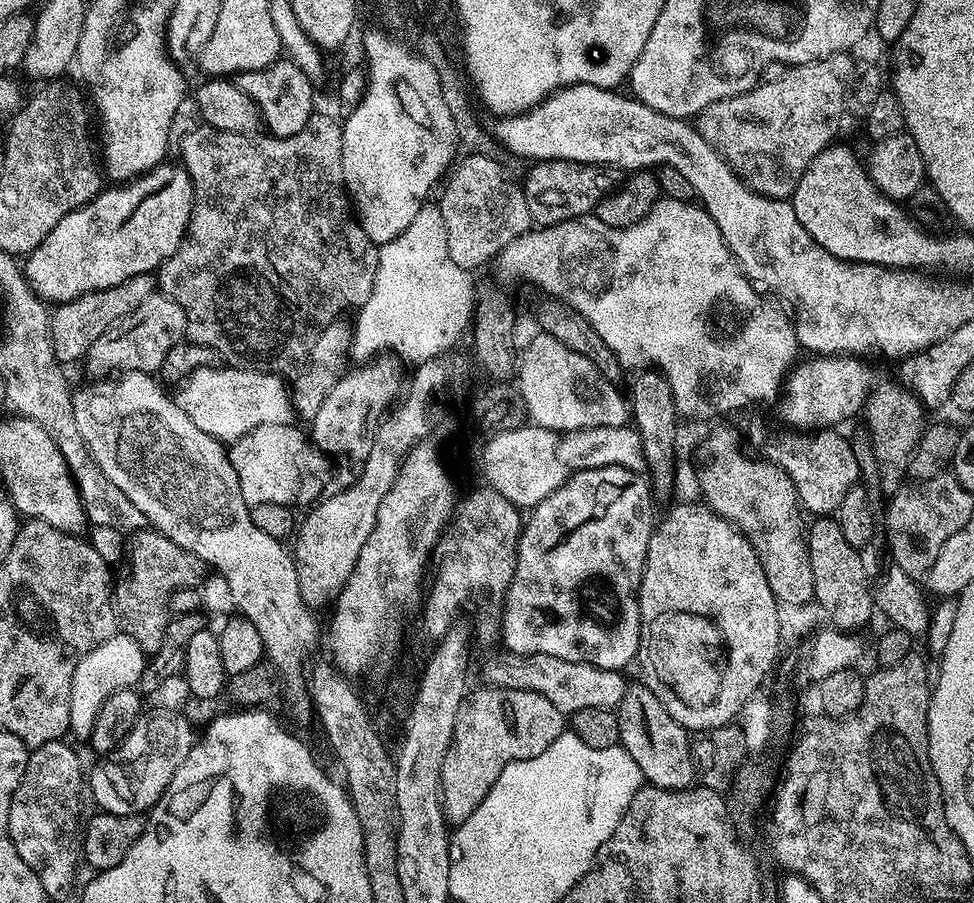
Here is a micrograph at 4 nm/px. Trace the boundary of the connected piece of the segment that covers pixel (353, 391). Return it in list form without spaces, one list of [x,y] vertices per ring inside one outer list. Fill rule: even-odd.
[[[384,354],[345,372],[342,379],[334,386],[334,390],[326,394],[326,402],[322,402],[322,410],[318,410],[318,414],[310,421],[312,443],[332,458],[352,456],[355,452],[363,453],[366,448],[364,423],[367,420],[379,421],[389,411],[393,401],[401,395],[406,376],[400,373],[400,367],[402,364],[399,359]]]

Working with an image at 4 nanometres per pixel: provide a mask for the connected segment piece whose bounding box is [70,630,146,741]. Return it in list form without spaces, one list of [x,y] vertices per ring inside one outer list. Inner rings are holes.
[[[123,630],[117,631],[116,635],[106,638],[78,666],[74,666],[74,682],[70,686],[70,732],[74,737],[87,741],[91,737],[98,710],[110,698],[110,694],[118,694],[123,688],[136,688],[143,676],[146,665],[146,653],[130,638]]]

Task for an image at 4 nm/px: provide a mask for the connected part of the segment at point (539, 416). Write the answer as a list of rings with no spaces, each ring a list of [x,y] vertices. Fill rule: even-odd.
[[[536,334],[525,348],[523,345],[518,356],[518,387],[526,402],[528,420],[557,434],[596,426],[622,426],[630,420],[625,393],[623,396],[621,389],[611,384],[590,358],[574,354],[558,338],[547,334]]]

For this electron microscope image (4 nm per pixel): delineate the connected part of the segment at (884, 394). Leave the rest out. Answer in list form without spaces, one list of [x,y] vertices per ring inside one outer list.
[[[900,386],[895,387],[877,387],[869,395],[862,409],[862,417],[864,416],[865,422],[868,423],[866,431],[872,438],[874,458],[880,467],[880,490],[888,498],[895,496],[901,488],[905,487],[908,462],[926,427],[925,406],[912,392]]]

